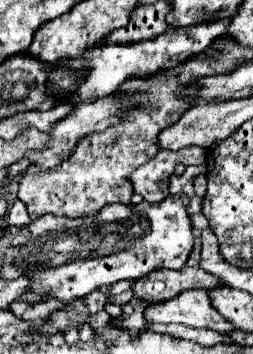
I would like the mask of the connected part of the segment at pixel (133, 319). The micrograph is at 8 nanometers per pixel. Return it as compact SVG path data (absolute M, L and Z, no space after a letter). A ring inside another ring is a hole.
M133 297L129 303L123 305L123 313L121 317L113 319L113 323L119 327L119 329L125 329L129 331L131 337L137 337L137 333L143 333L147 331L147 321L143 317L145 309L151 305L151 301L141 301L139 297Z

